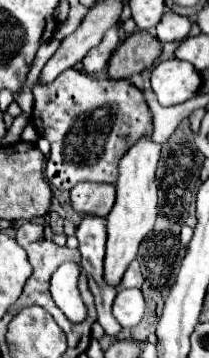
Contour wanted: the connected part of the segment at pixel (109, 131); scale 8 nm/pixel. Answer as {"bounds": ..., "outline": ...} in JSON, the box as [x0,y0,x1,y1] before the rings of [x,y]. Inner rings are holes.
{"bounds":[31,71,153,191],"outline":[[[65,71],[53,83],[33,87],[33,97],[35,105],[31,123],[35,125],[37,133],[51,143],[45,175],[49,183],[59,191],[69,191],[81,181],[115,183],[119,159],[125,155],[129,147],[133,147],[133,143],[137,143],[137,139],[141,139],[141,135],[153,131],[151,113],[145,103],[145,97],[129,79],[105,81],[105,79],[91,79],[89,75],[83,75],[79,71]]]}

